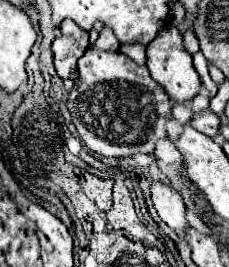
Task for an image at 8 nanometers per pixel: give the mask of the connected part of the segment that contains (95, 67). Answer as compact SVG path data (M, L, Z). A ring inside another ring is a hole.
M89 47L79 59L77 71L79 77L67 97L67 109L85 147L103 157L153 153L155 143L167 135L165 123L171 117L171 99L153 81L149 69L133 63L119 51L109 53Z

